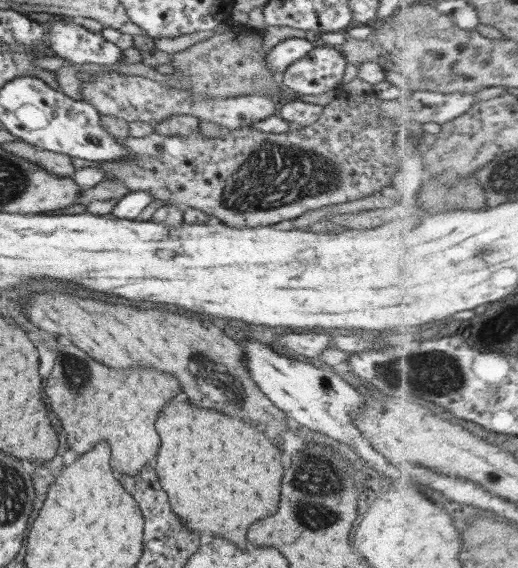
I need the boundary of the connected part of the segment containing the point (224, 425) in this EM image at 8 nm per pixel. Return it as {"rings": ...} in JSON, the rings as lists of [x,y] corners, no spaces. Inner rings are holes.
{"rings":[[[186,395],[172,399],[164,407],[164,411],[158,415],[156,429],[162,437],[162,447],[158,451],[160,455],[156,459],[158,479],[170,497],[172,509],[184,521],[184,527],[198,533],[218,533],[244,551],[248,527],[258,519],[274,515],[278,509],[280,479],[284,475],[280,449],[274,447],[254,425],[232,419],[218,411],[198,409],[188,403]]]}

